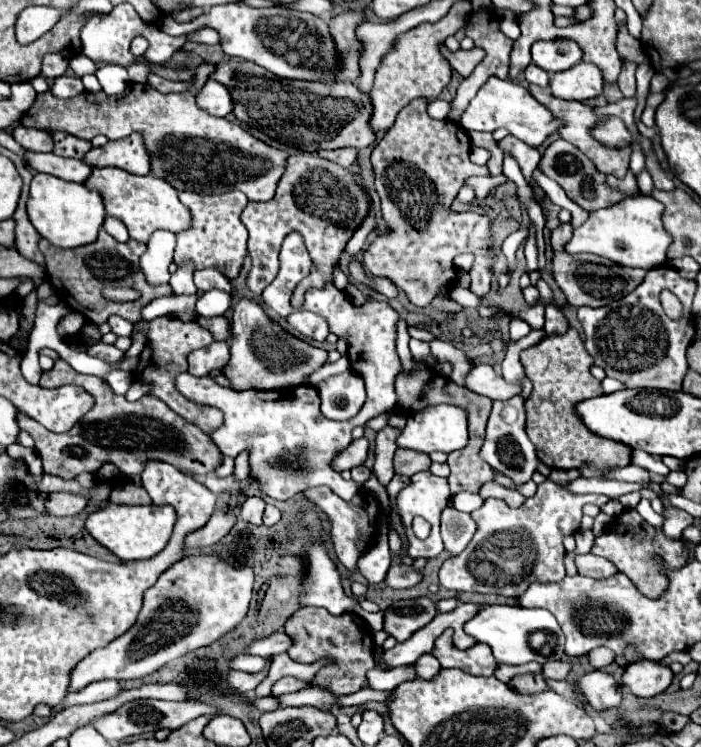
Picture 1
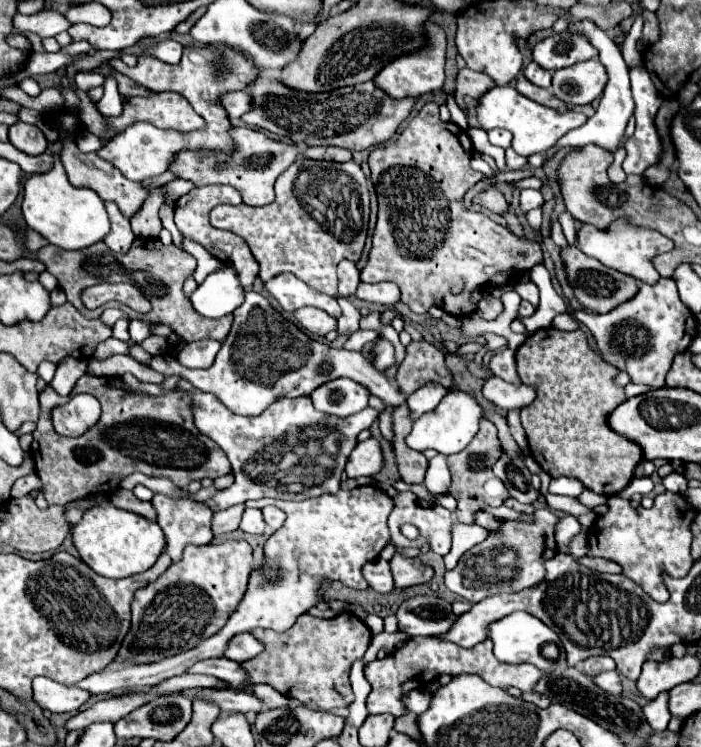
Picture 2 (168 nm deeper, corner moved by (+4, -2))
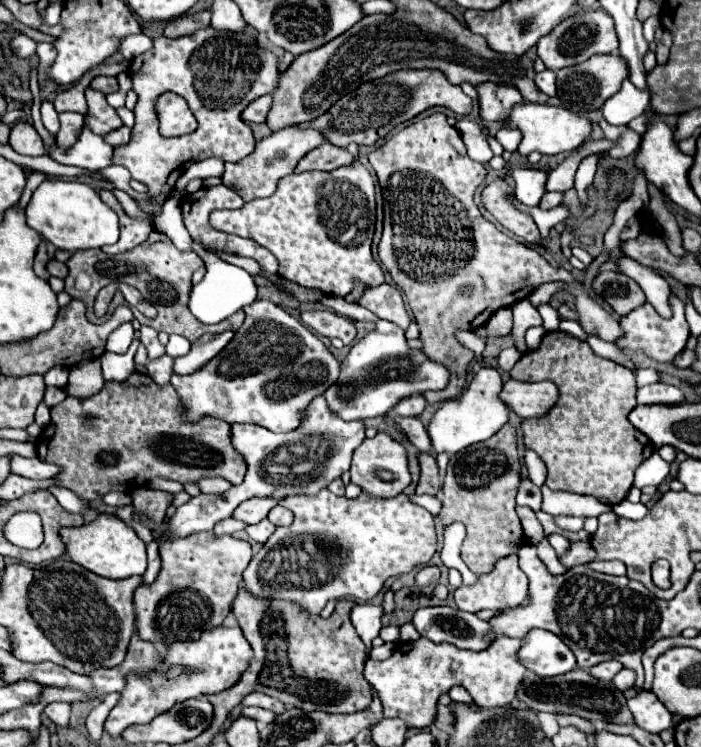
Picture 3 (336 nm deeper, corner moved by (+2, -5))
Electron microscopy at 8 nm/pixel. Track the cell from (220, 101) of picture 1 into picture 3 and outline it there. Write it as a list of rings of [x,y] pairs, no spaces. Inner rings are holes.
[[[265,94],[265,96],[253,100],[253,104],[247,104],[247,108],[241,114],[241,118],[245,122],[265,122],[269,108],[271,108],[271,96]]]

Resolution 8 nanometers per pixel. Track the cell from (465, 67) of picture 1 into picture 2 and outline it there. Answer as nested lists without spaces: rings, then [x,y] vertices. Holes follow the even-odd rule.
[[[465,67],[457,75],[457,95],[459,97],[469,95],[475,101],[479,101],[479,97],[483,97],[493,87],[495,87],[495,81],[485,73],[477,73]]]

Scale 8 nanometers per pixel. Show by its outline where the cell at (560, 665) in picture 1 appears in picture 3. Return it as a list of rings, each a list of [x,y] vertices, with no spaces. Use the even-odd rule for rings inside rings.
[[[419,638],[417,642],[397,644],[391,658],[383,662],[369,658],[363,676],[379,692],[385,718],[401,718],[407,726],[425,728],[435,720],[437,694],[449,692],[455,684],[463,686],[479,706],[507,706],[527,672],[515,658],[515,644],[521,644],[521,640],[499,638],[489,648],[473,652]]]

